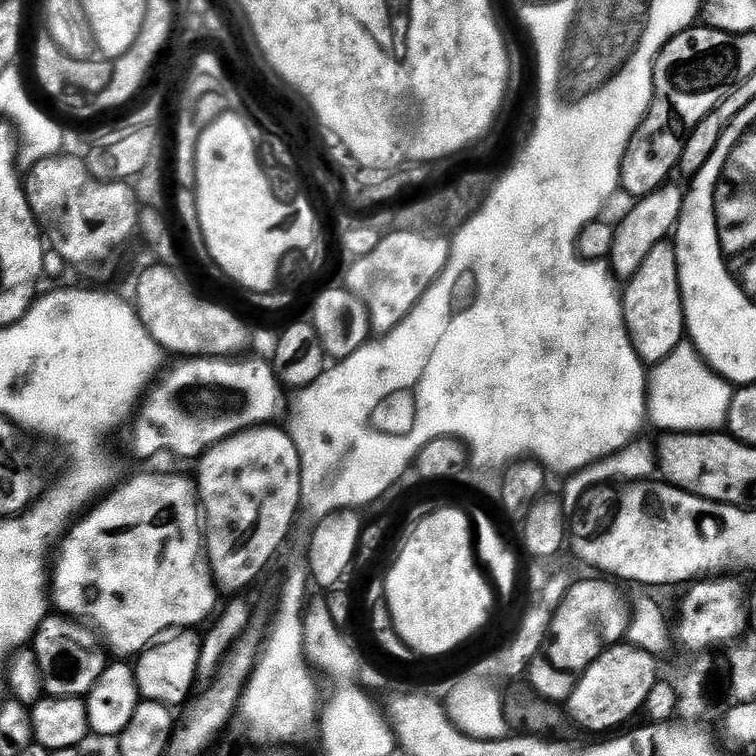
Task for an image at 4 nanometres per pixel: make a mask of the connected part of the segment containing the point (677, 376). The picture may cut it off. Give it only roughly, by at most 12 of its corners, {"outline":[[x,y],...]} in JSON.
{"outline":[[691,342],[651,369],[648,420],[669,432],[728,422],[733,385]]}

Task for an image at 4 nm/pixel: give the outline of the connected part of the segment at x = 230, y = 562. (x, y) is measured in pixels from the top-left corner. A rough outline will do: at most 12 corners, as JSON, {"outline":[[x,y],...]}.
{"outline":[[277,426],[199,457],[206,555],[240,594],[281,555],[300,459]]}

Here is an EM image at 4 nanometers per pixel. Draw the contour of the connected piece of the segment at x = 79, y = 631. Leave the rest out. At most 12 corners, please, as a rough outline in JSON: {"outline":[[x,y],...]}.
{"outline":[[48,614],[34,637],[49,697],[87,697],[106,667],[91,627]]}

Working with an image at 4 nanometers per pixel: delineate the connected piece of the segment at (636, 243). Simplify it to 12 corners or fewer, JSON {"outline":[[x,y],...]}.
{"outline":[[685,185],[639,197],[615,227],[621,281],[676,231]]}

